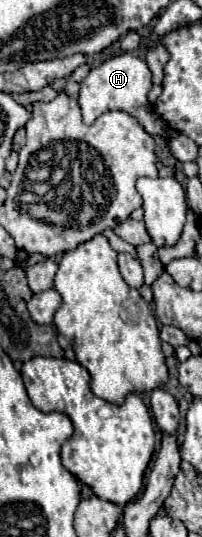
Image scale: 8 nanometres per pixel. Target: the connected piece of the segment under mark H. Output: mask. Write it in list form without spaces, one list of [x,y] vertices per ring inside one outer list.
[[[120,54],[114,58],[108,58],[102,62],[102,66],[92,68],[90,74],[82,80],[80,84],[80,94],[78,94],[78,104],[82,110],[82,120],[84,124],[92,124],[100,114],[108,110],[124,110],[132,114],[148,134],[162,134],[166,126],[154,126],[154,116],[152,108],[148,104],[148,90],[152,88],[152,72],[148,70],[146,62],[140,60],[134,54]]]

